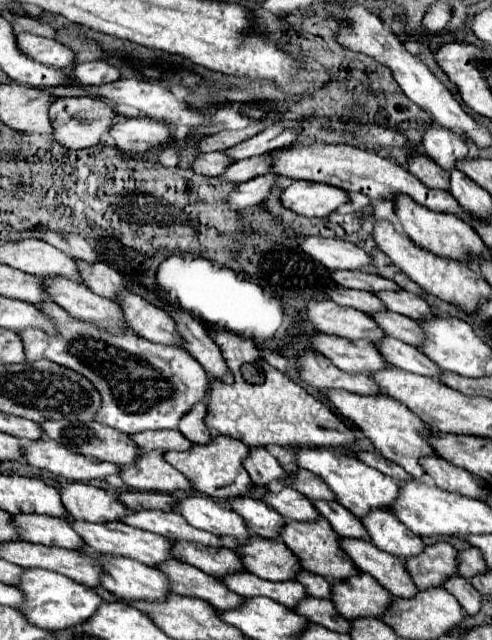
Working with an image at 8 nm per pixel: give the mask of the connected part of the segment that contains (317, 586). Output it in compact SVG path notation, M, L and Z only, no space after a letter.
M301 570L299 582L303 582L303 586L307 586L307 592L313 596L313 598L331 598L331 582L325 580L323 576L317 576L317 574L311 574L307 570Z

